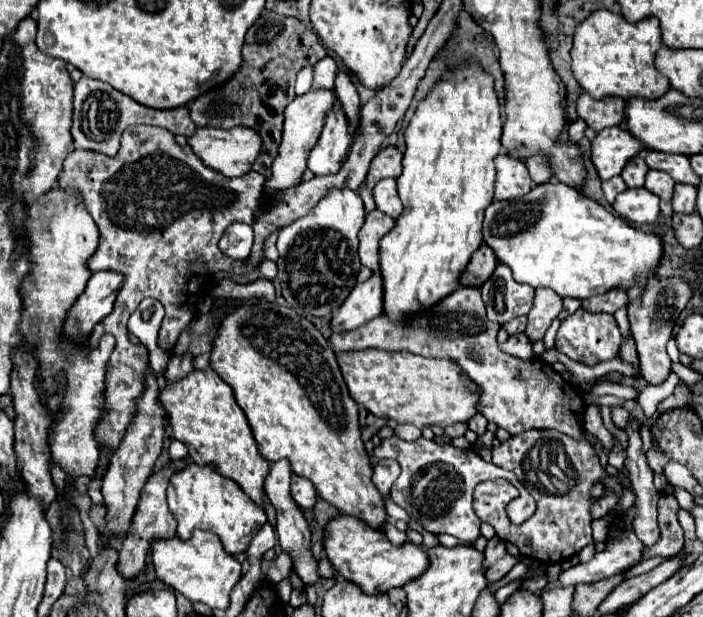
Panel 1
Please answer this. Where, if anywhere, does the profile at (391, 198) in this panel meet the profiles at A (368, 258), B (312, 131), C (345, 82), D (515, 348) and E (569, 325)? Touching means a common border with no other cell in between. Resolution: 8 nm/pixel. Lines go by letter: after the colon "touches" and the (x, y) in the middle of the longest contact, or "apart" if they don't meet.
A: touches (385, 213)
B: apart
C: apart
D: apart
E: apart

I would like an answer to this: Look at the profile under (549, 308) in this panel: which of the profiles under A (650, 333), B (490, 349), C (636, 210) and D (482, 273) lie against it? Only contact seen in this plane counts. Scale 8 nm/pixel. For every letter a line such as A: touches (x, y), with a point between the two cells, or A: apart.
A: apart
B: apart
C: apart
D: apart

